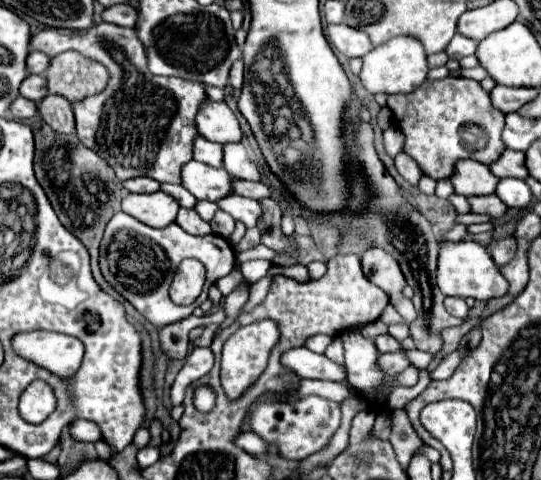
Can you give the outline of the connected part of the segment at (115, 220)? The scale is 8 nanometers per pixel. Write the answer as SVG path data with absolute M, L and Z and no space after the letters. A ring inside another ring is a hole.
M117 212L105 228L105 236L101 242L99 266L101 266L105 280L121 296L125 296L137 308L137 312L141 312L157 328L163 328L171 322L187 318L197 306L201 306L207 300L209 286L233 270L235 252L233 252L231 244L221 236L215 236L215 234L193 236L177 224L169 224L167 228L157 230L157 228L151 228L151 226L135 220L133 216L125 214L125 212ZM185 258L199 260L207 270L207 280L205 280L205 288L203 288L201 296L193 304L179 306L179 304L173 304L173 300L169 298L169 286L171 286L175 268Z

